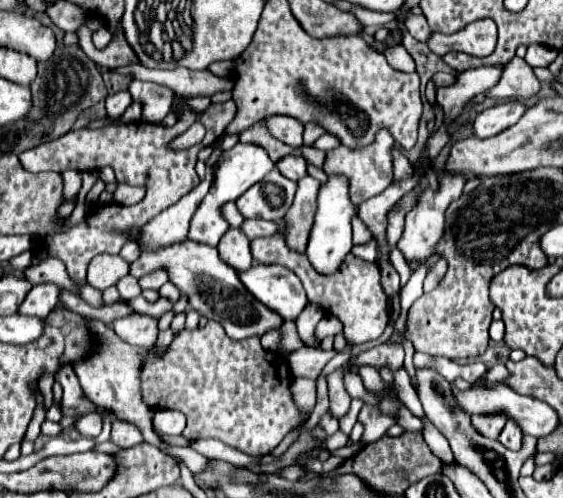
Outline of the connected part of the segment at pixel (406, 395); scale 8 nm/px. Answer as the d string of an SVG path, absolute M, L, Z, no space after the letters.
M405 365L395 371L395 381L393 381L393 383L395 383L395 391L397 391L399 399L403 401L403 405L405 405L411 413L415 413L415 415L419 415L419 417L425 419L423 407L421 407L421 403L419 403L419 399L417 399L415 387L413 387L413 383L411 383L411 377L409 377Z

